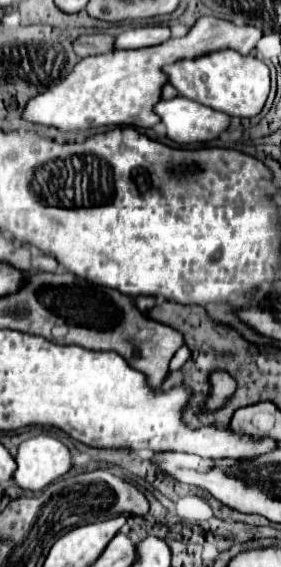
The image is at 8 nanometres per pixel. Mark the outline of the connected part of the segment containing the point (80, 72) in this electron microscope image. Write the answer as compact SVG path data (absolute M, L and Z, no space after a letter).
M203 16L183 38L171 38L151 48L113 50L107 54L83 58L59 86L53 86L29 100L23 118L61 130L85 130L97 126L153 128L159 122L159 116L153 112L153 108L155 102L161 100L161 90L167 84L163 66L177 60L211 54L223 48L247 56L259 38L261 30L255 26L235 26L233 22L219 20L215 16Z

